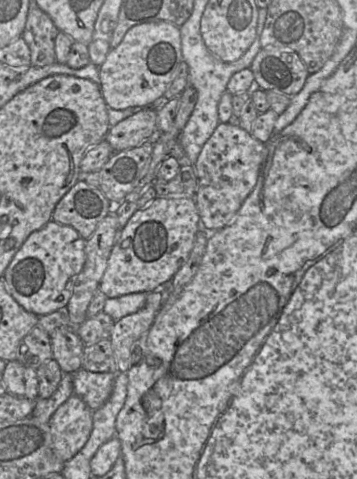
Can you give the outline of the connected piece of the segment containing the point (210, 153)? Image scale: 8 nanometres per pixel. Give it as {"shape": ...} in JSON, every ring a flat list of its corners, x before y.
{"shape":[[237,122,218,124,194,164,198,177,194,199,202,227,209,232,215,232,235,219,243,202,257,183,266,156,266,144,254,138]]}

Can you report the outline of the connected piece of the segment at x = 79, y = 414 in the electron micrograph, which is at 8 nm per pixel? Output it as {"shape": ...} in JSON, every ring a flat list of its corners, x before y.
{"shape":[[71,395,48,421,54,454,63,462,86,444,93,427,93,410,77,395]]}

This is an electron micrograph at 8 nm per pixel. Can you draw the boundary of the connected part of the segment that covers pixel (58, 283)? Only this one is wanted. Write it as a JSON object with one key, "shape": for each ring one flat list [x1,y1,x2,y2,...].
{"shape":[[53,220,32,232,14,255,2,276,7,292,26,311,38,316,66,309,73,279,85,264,86,240,78,231]]}

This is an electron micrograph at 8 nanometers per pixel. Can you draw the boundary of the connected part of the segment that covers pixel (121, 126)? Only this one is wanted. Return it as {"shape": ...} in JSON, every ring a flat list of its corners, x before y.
{"shape":[[146,107,110,127,105,140,115,152,120,152,154,140,157,134,157,108]]}

